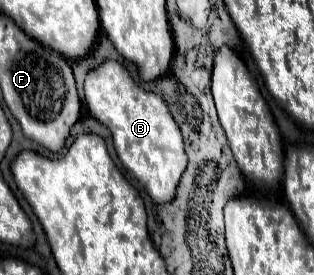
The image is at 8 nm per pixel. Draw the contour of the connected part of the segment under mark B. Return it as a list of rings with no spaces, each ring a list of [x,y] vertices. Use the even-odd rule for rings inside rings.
[[[105,61],[85,77],[85,99],[91,115],[107,125],[113,135],[115,151],[127,169],[149,193],[153,203],[173,201],[177,183],[187,167],[181,131],[173,121],[165,101],[153,91],[141,89],[129,71],[117,61]]]

